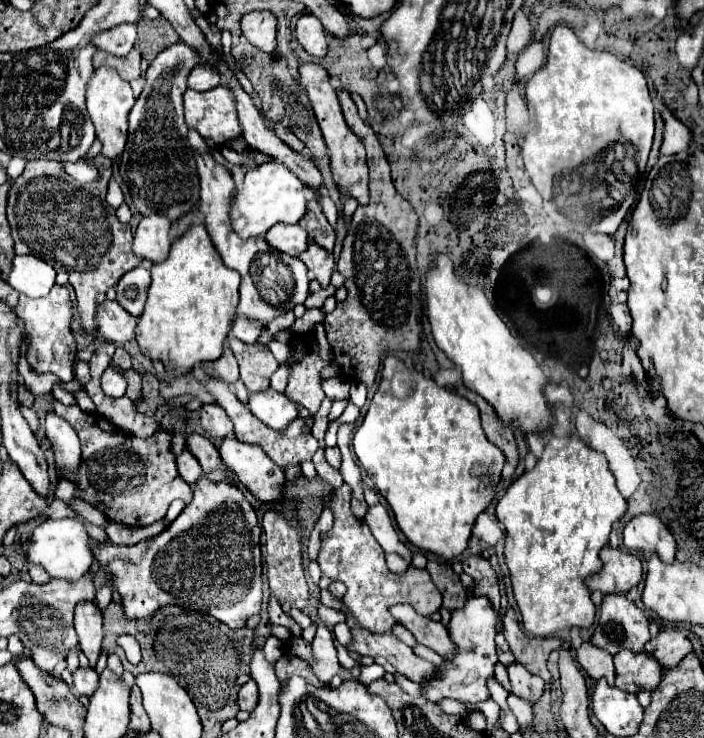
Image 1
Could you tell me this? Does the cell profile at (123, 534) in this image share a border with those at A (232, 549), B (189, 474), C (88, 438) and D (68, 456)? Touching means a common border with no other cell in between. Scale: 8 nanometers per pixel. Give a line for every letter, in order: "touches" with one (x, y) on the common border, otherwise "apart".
A: touches (137, 542)
B: apart
C: touches (135, 526)
D: apart

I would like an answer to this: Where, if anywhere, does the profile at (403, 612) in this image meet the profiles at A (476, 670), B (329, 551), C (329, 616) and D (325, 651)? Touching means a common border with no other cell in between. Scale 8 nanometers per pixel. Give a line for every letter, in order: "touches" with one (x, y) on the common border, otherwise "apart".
A: touches (451, 641)
B: touches (410, 606)
C: apart
D: apart

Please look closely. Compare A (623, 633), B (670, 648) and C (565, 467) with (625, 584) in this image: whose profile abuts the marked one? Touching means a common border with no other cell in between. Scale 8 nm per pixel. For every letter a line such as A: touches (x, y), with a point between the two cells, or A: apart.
A: touches (615, 593)
B: apart
C: touches (595, 572)

